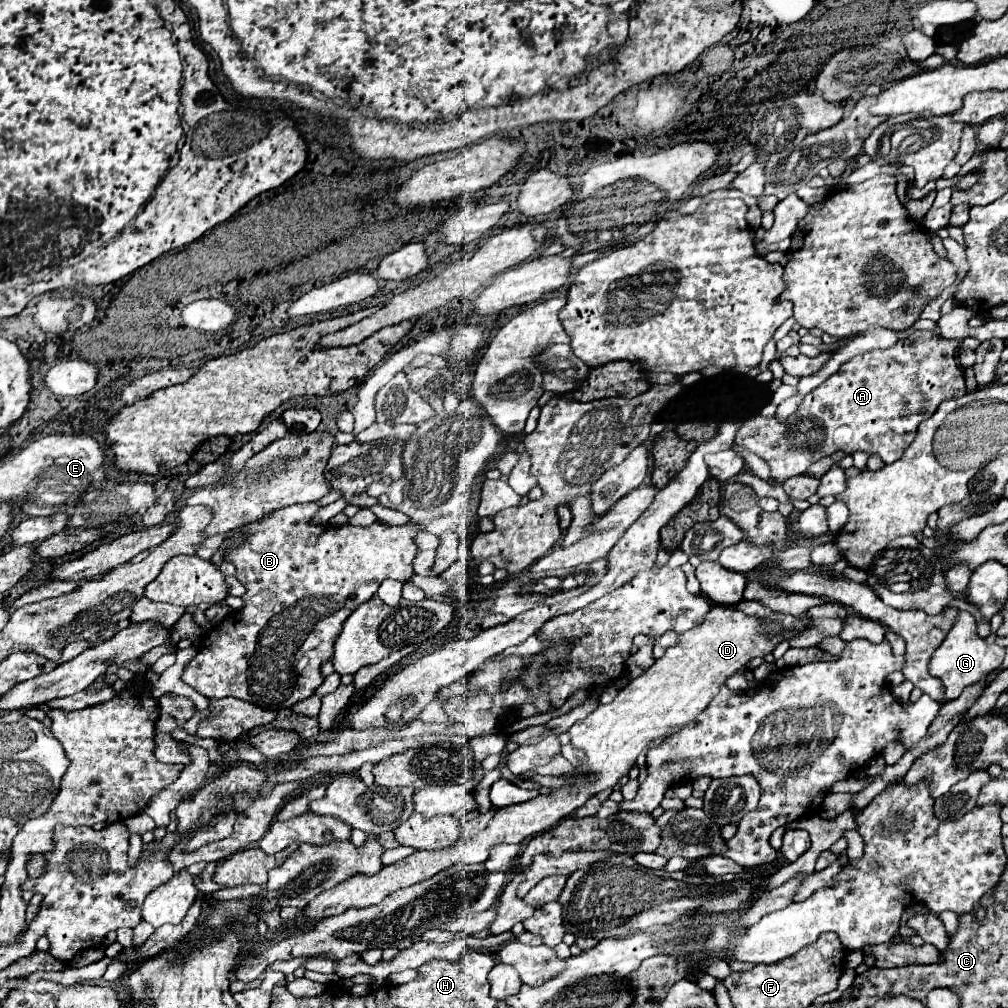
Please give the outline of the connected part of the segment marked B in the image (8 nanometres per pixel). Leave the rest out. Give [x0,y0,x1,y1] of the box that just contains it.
[181,502,421,710]

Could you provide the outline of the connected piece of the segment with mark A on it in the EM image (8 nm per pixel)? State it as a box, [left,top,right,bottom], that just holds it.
[735,332,967,484]

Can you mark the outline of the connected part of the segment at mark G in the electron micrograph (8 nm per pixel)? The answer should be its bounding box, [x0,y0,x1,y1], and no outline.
[929,612,1005,704]

